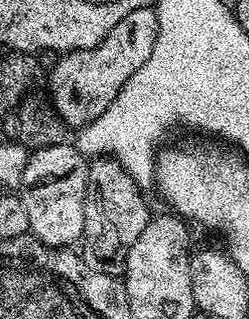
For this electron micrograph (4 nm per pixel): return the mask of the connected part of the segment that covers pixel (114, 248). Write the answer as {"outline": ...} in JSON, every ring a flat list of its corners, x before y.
{"outline":[[109,157,94,160,88,166,88,180,99,191,99,227,101,233,95,247,101,259,111,259,131,247,151,218,142,190,121,166]]}

